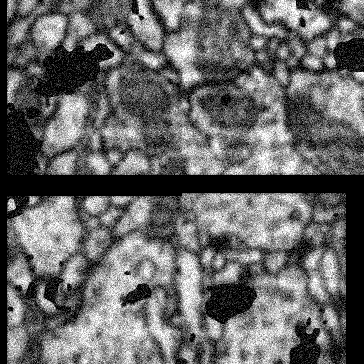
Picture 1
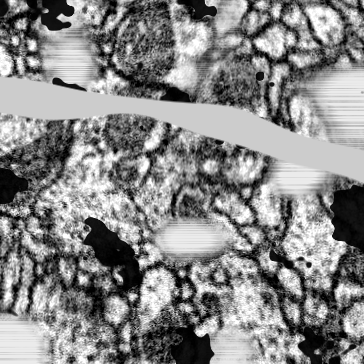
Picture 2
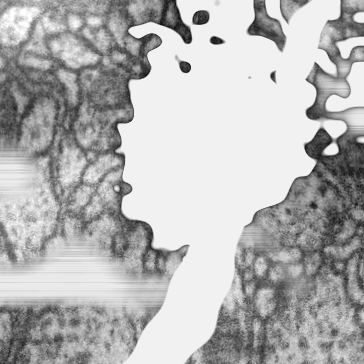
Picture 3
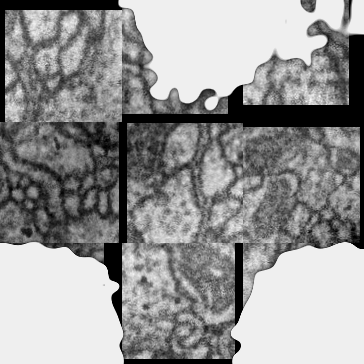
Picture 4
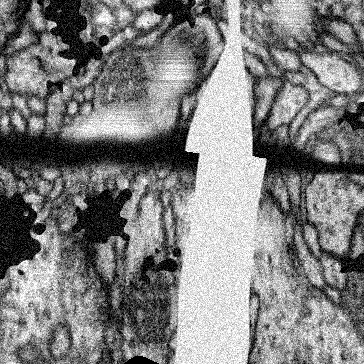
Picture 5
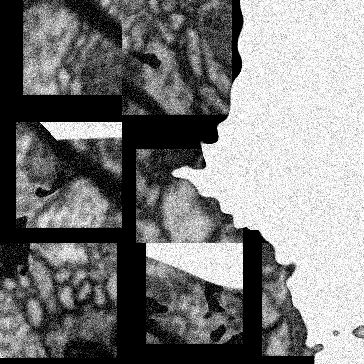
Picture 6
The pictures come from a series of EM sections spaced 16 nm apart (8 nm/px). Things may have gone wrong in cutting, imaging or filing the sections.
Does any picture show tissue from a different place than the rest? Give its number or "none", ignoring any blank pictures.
none

